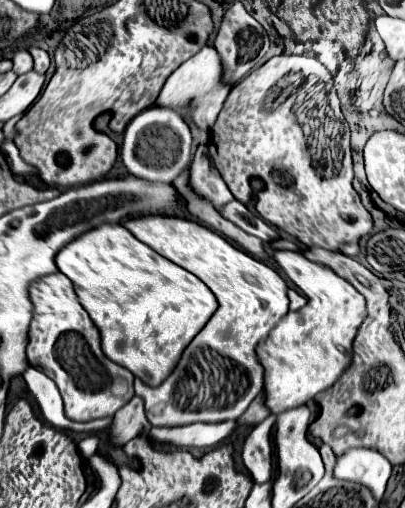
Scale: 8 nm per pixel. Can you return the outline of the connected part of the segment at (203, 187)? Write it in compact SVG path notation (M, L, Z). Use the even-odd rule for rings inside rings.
M199 145L193 157L193 169L191 169L191 187L209 199L215 207L221 203L229 203L233 199L231 191L225 187L225 181L219 177L219 171L211 163L208 154L208 145Z

